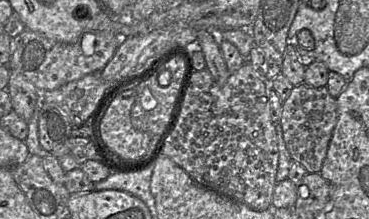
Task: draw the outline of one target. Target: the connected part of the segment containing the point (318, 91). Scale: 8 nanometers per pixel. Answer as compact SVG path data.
M303 82L293 87L282 104L280 125L285 145L293 161L301 164L307 173L321 171L336 123L337 100L330 95L326 86L314 88Z

